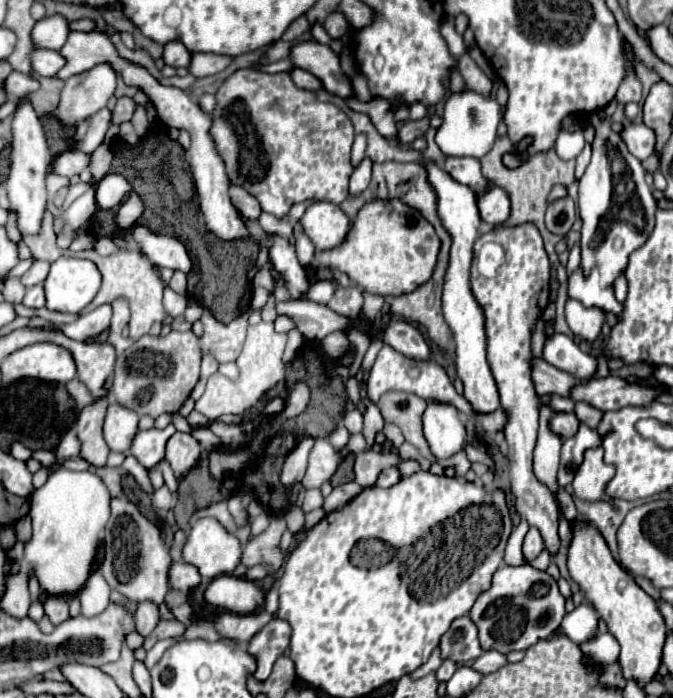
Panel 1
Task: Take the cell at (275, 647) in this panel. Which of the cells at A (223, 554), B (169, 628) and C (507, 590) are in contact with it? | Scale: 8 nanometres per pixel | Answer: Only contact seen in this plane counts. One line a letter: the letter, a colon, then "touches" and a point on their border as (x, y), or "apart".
A: apart
B: apart
C: apart

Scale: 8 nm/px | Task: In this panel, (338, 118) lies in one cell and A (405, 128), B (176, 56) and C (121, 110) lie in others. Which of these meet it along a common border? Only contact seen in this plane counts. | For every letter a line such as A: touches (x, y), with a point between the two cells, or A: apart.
A: apart
B: apart
C: apart

